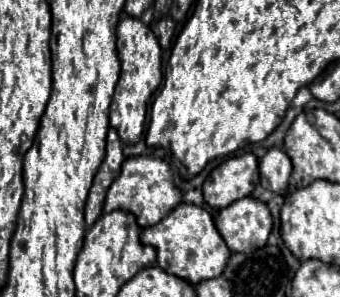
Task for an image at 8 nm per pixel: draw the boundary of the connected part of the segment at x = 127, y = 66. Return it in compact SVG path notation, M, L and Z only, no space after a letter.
M123 17L117 27L117 55L121 61L121 75L115 87L111 103L111 127L117 131L119 139L127 145L133 145L141 139L147 115L147 103L151 95L163 81L161 47L153 31L135 17Z

